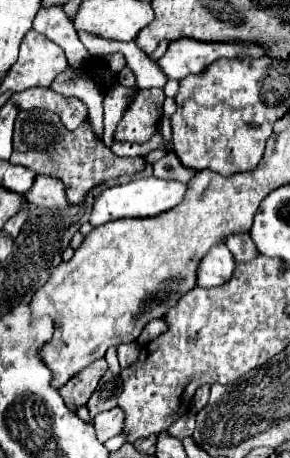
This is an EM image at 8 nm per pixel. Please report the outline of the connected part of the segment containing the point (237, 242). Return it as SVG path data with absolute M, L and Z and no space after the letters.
M235 234L235 236L229 236L225 246L231 250L231 254L235 256L237 262L247 262L247 260L253 260L255 256L259 256L253 240L249 234Z

